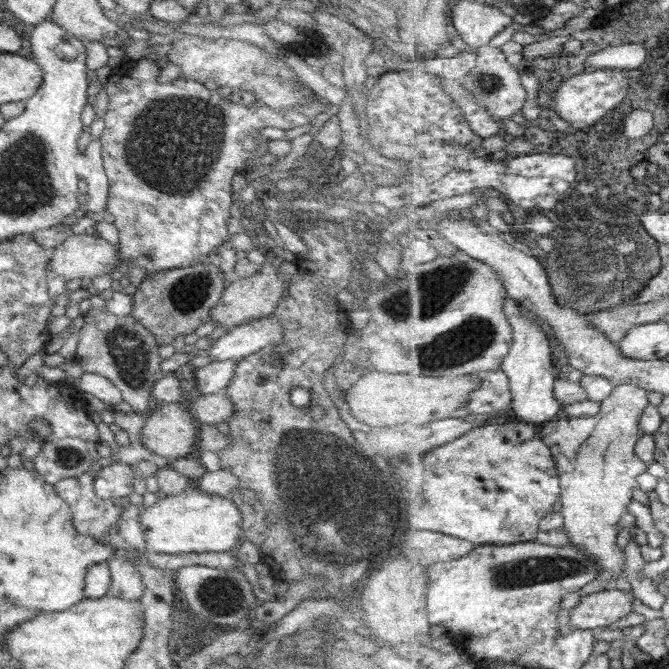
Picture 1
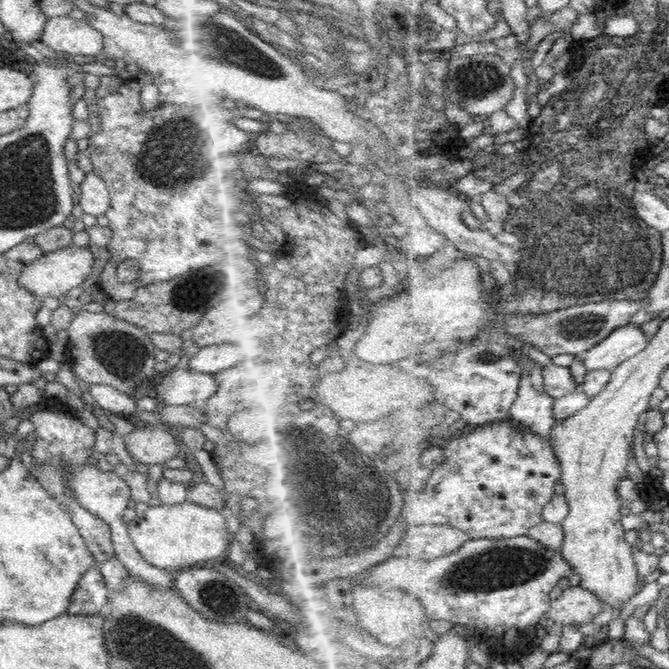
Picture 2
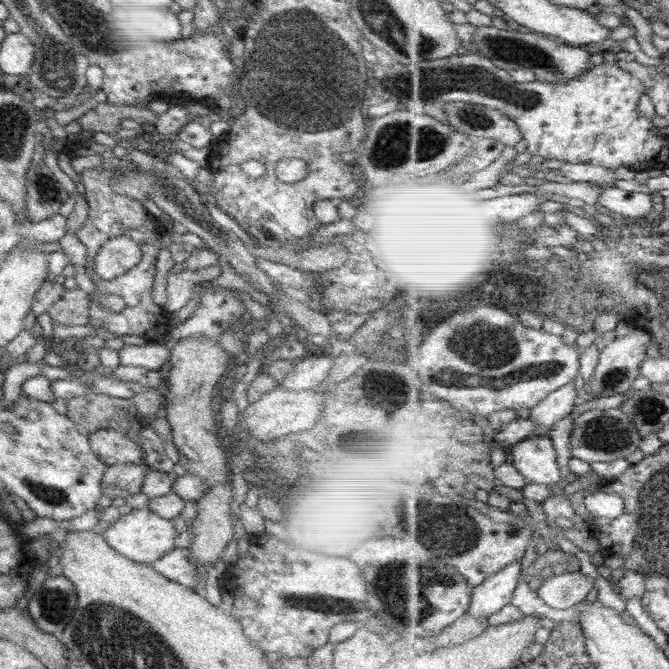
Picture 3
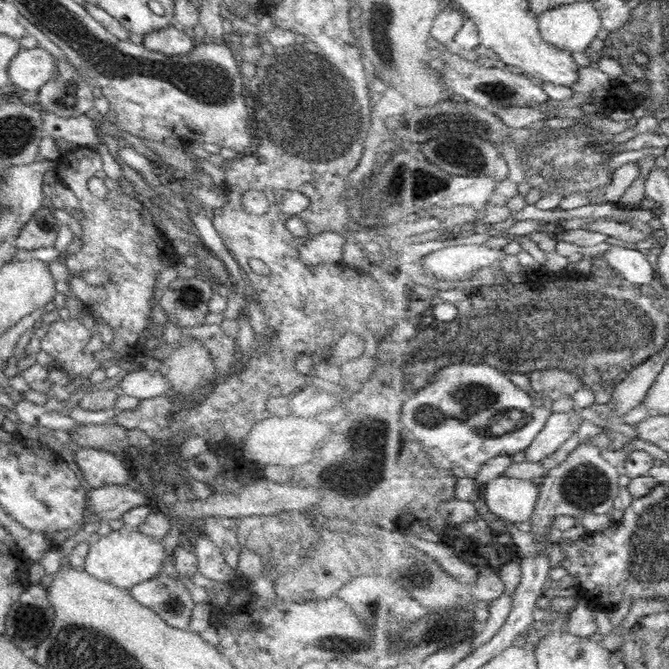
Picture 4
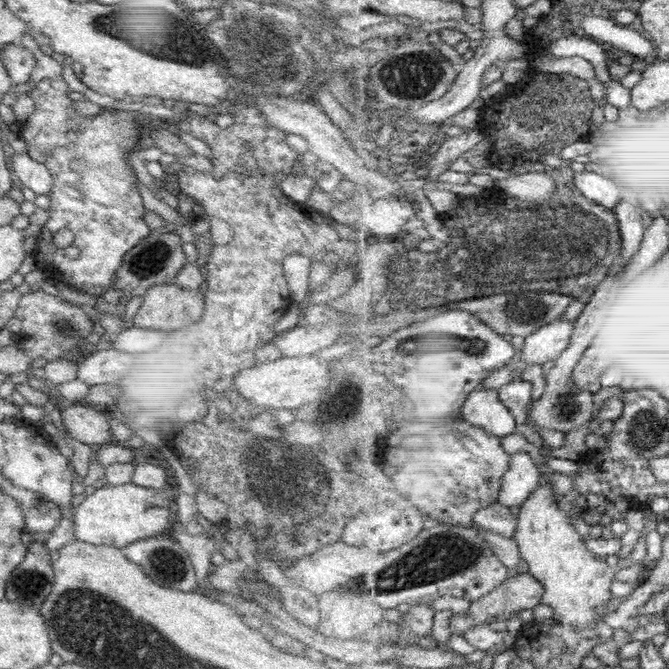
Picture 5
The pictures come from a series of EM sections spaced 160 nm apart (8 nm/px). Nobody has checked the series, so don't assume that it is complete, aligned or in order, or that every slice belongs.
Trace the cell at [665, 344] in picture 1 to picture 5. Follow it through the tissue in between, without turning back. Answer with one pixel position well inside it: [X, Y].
[548, 343]

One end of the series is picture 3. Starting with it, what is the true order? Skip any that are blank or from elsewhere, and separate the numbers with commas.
3, 4, 5, 2, 1

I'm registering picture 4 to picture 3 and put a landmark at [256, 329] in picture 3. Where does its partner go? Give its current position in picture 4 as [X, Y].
[240, 362]

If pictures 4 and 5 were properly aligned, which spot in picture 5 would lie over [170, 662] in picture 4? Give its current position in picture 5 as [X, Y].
[162, 617]

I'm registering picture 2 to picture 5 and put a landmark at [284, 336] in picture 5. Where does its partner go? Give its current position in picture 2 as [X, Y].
[330, 348]

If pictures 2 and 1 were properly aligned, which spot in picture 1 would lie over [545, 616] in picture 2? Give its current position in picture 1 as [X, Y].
[547, 623]

